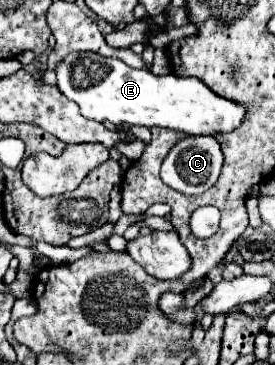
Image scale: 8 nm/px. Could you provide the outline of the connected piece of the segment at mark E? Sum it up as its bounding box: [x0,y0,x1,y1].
[55,54,245,136]

